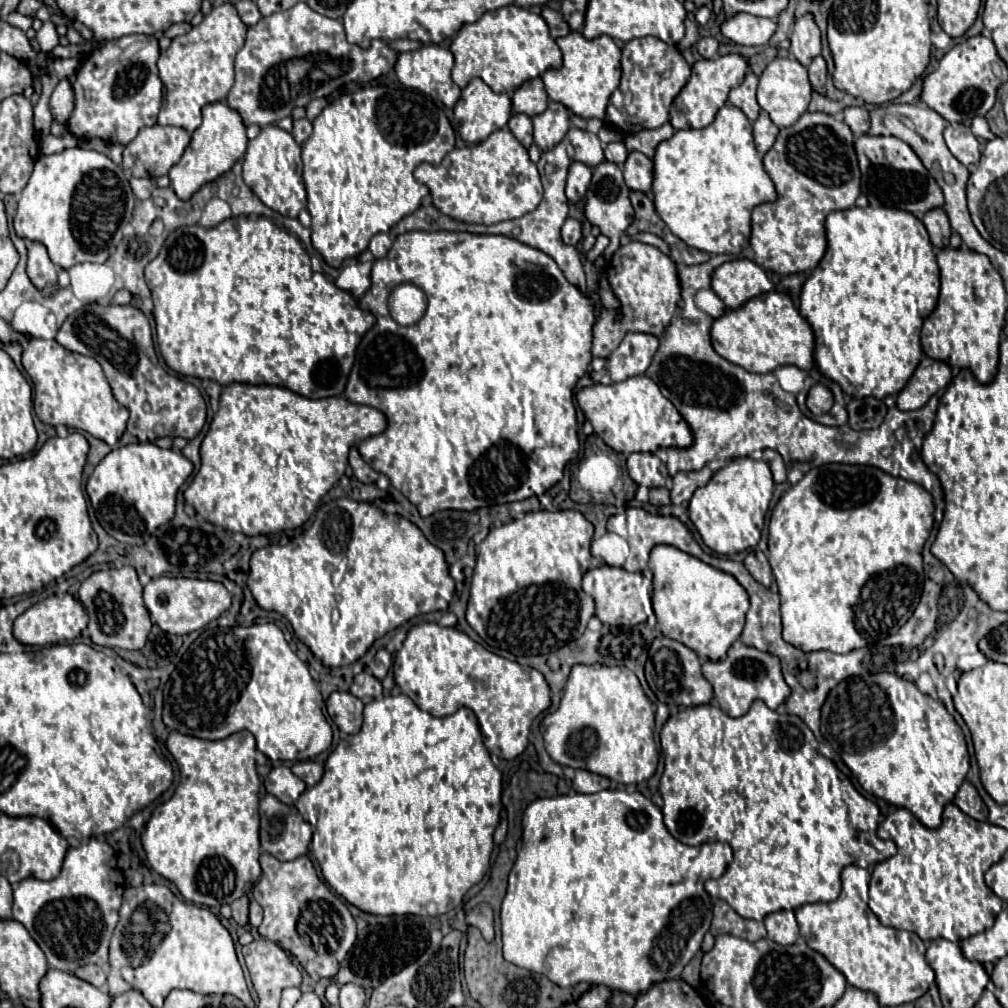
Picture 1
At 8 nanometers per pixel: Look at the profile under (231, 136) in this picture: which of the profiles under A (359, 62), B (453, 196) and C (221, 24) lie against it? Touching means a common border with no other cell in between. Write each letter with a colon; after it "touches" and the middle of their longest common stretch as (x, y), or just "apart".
A: touches (237, 111)
B: apart
C: touches (202, 108)

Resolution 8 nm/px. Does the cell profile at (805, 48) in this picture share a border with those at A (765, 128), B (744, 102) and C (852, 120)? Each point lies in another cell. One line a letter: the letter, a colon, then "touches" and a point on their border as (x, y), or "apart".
A: apart
B: apart
C: apart

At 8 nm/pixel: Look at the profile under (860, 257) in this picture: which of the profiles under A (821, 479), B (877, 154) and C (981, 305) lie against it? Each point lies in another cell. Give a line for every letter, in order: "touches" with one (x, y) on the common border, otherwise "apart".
A: apart
B: touches (902, 210)
C: touches (934, 306)

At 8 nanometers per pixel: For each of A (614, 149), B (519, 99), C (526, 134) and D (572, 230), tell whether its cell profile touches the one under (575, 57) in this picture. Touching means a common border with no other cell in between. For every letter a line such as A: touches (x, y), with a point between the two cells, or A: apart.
A: apart
B: touches (545, 89)
C: apart
D: apart

